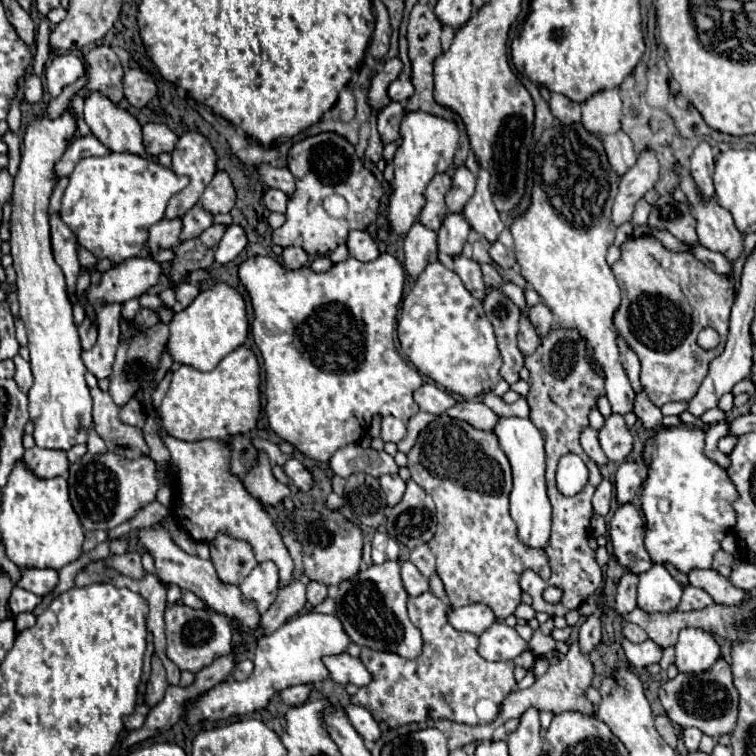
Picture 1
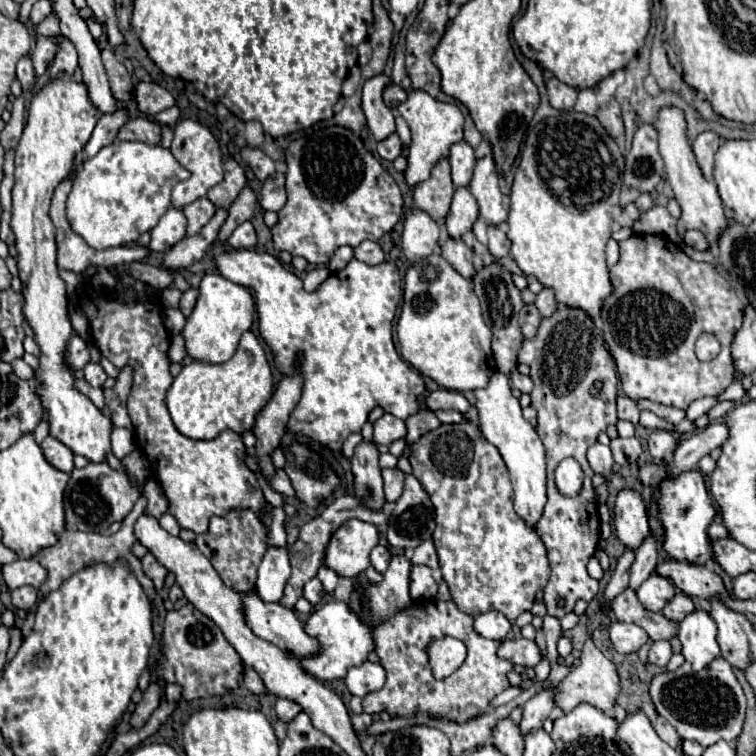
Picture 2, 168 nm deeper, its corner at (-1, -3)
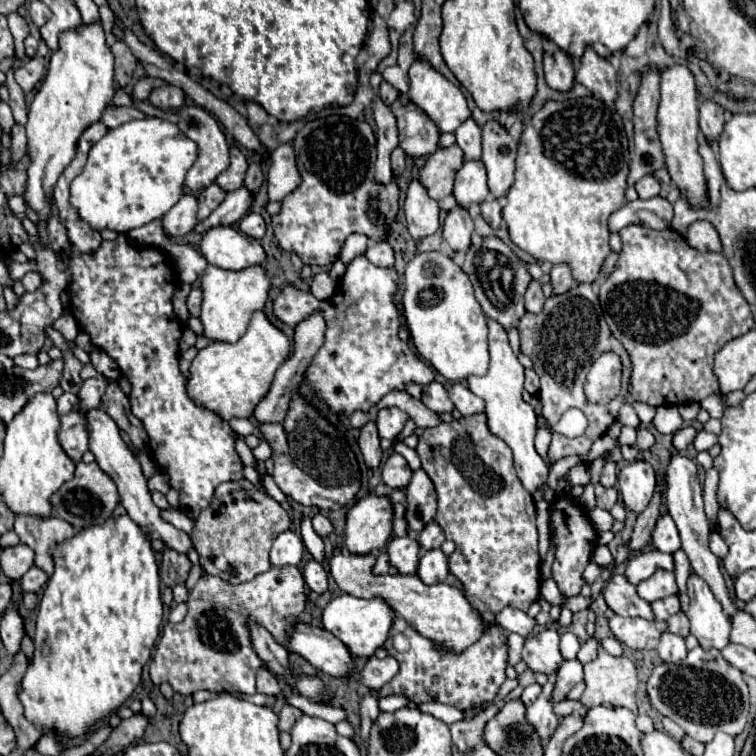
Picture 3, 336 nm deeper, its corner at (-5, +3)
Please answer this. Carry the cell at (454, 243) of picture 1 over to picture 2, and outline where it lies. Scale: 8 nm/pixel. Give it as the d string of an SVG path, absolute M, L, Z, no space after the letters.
M458 188L446 216L446 230L450 238L462 238L478 218L478 206L468 188Z

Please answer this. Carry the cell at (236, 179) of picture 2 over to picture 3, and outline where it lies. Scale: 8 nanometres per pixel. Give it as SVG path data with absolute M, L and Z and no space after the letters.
M232 148L232 150L230 150L230 166L216 178L216 182L218 182L220 188L224 188L226 192L238 190L238 188L244 184L246 168L248 168L246 156L244 156L238 148Z

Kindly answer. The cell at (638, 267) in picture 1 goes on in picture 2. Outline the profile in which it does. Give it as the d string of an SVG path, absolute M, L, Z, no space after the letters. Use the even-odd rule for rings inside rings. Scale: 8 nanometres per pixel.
M634 234L620 242L620 260L610 268L610 280L614 284L612 296L602 306L604 338L610 344L612 356L618 364L624 394L632 400L648 398L652 402L686 410L694 400L702 396L722 394L734 380L734 364L730 356L730 344L736 328L742 326L744 302L738 298L732 284L720 276L708 262L694 262L668 238L652 234ZM702 332L716 334L722 350L712 362L700 362L694 354L694 342Z

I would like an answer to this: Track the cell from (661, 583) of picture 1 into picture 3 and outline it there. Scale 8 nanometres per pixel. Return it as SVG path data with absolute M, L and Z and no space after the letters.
M656 570L650 578L642 580L638 586L638 596L646 602L654 602L666 596L672 596L678 592L676 588L676 580L674 580L674 572L670 570Z

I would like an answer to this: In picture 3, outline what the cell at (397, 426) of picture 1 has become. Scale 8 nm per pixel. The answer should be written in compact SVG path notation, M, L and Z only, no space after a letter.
M382 408L376 418L380 438L396 440L396 436L402 432L406 420L408 420L408 414L402 412L400 408Z

